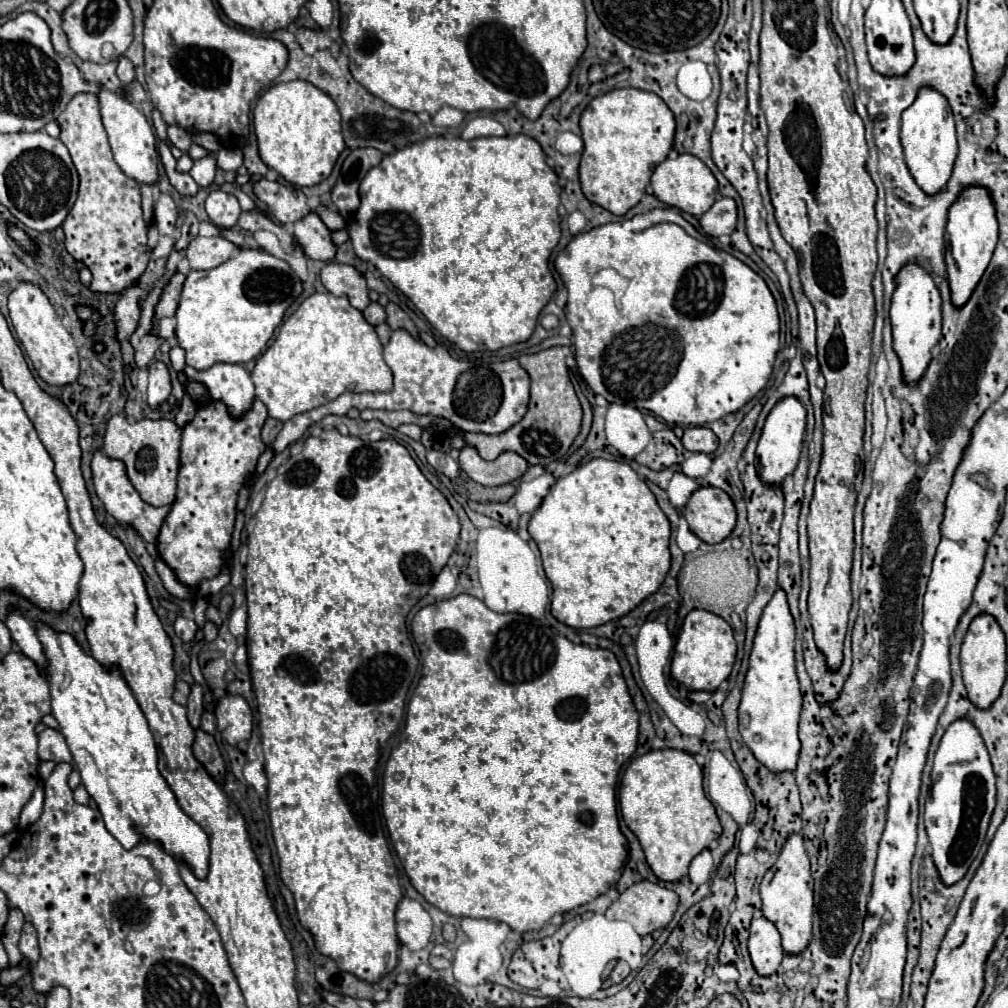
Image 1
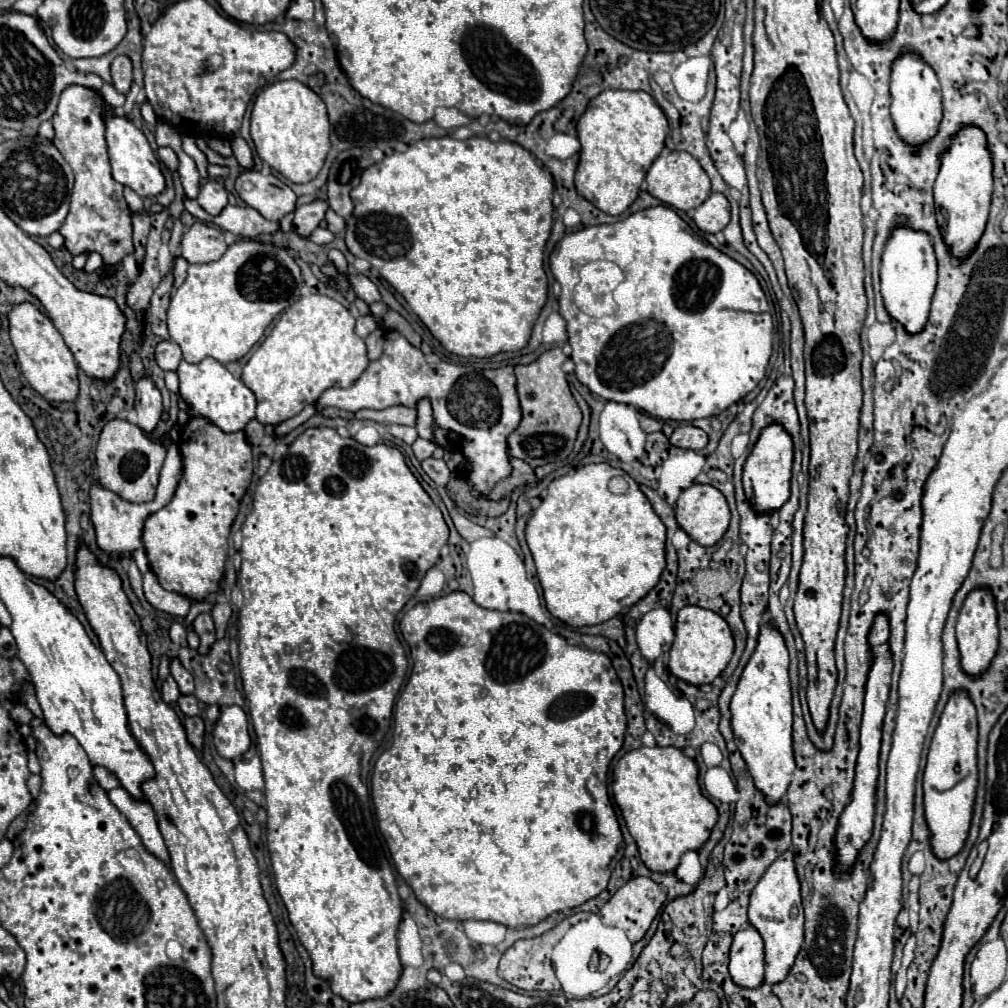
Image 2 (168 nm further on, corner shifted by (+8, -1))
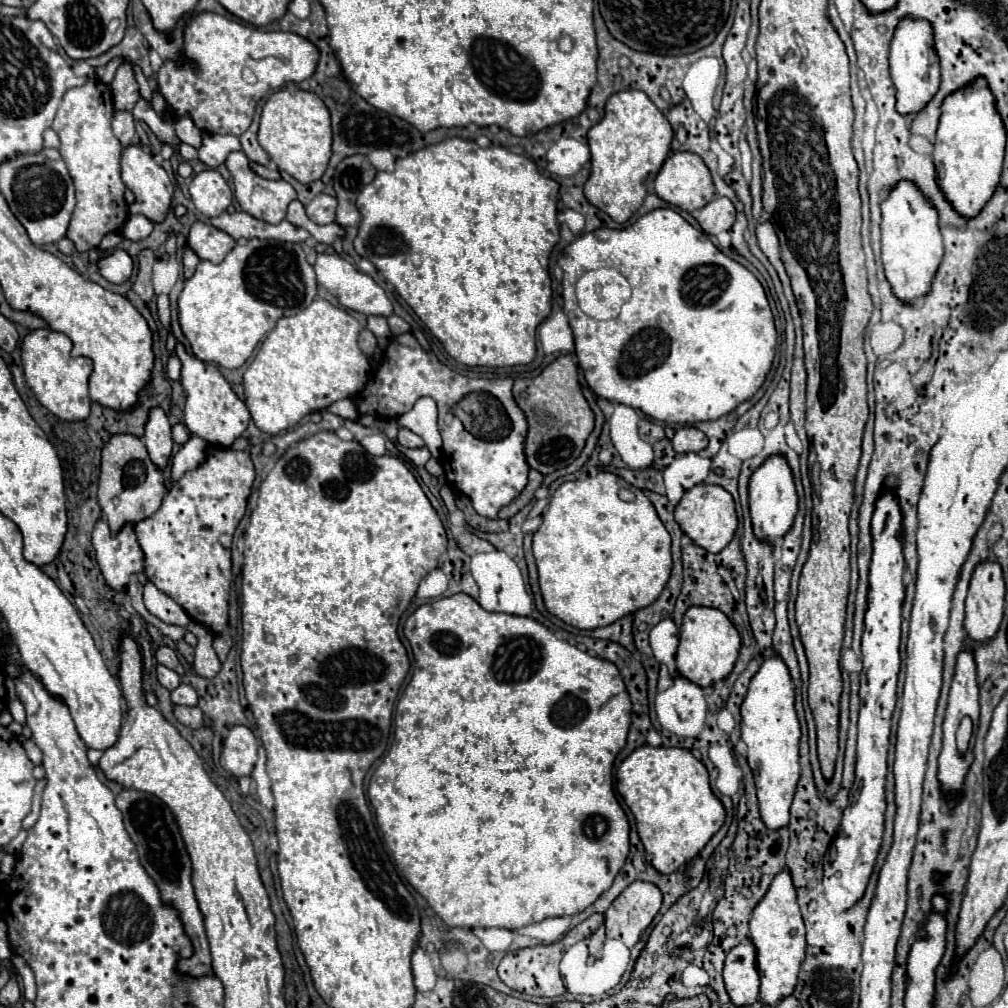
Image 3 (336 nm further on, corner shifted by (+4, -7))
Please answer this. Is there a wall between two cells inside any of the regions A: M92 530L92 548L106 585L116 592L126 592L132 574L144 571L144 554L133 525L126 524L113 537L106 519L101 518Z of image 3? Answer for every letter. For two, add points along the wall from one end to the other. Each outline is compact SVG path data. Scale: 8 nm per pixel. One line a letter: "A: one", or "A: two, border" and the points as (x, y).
A: one

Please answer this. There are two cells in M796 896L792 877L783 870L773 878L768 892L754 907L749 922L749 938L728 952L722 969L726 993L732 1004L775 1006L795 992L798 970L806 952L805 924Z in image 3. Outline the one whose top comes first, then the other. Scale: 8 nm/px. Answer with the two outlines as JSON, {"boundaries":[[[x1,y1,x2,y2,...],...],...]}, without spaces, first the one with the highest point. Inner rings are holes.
{"boundaries":[[[787,870,772,880,768,892,754,907,749,922,749,939,756,948,756,966,760,975,758,1001,775,1006,795,992,798,970,805,959,806,930,796,900,796,890]],[[749,938,728,952,722,976,732,1004,750,1006,759,1003,760,975,756,966,756,948]]]}

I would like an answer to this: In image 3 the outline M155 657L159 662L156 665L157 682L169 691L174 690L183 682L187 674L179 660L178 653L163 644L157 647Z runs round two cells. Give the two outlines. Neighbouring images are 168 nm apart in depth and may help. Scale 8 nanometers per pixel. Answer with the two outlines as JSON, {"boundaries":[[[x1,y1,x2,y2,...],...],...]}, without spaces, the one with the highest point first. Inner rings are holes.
{"boundaries":[[[161,645,157,647,155,652,156,661,163,666,167,666,168,668,174,670,181,678,186,676,185,669,179,660,178,653,169,648,166,645]],[[159,663,156,665,156,677,159,685,162,685,162,687,169,691,174,690,183,682,183,678,178,673]]]}

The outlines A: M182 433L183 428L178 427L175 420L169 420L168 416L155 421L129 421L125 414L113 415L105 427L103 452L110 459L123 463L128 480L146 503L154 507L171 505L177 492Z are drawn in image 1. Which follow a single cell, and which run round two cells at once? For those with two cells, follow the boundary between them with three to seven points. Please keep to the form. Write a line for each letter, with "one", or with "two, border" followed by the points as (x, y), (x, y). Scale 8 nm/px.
A: one

